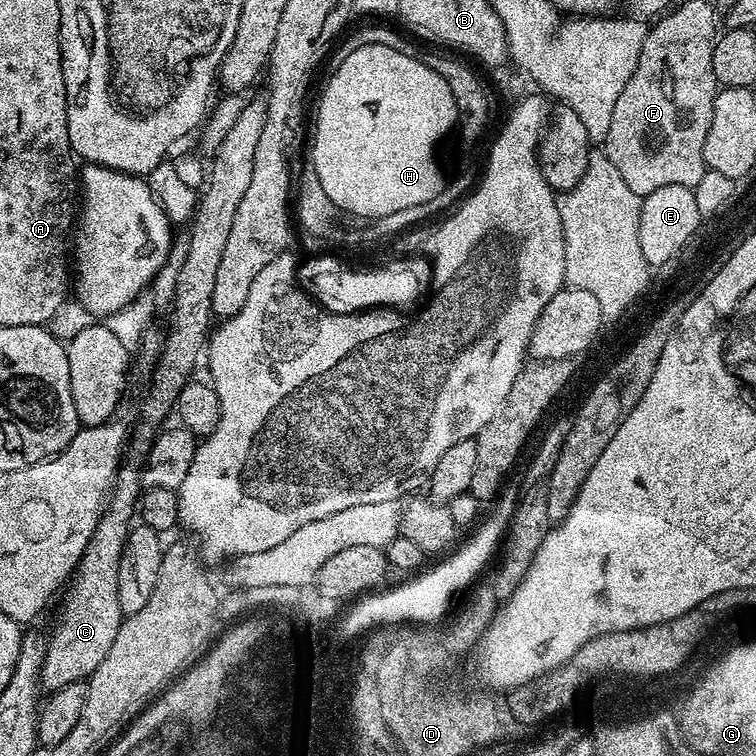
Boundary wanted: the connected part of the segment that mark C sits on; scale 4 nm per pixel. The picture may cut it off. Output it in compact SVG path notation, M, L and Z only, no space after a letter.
M121 467L116 473L116 484L104 506L104 513L100 515L98 526L82 554L80 564L72 573L71 581L63 593L66 601L88 604L88 608L64 609L52 628L52 637L46 640L38 684L41 689L48 688L49 693L87 681L94 670L98 670L98 662L106 658L106 650L110 650L114 638L118 638L120 621L125 617L118 602L118 566L122 562L122 550L126 546L128 530L133 523L132 514L134 518L141 493L141 469Z

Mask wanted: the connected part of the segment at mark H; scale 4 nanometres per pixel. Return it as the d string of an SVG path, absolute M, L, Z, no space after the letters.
M371 44L370 46L358 46L358 50L344 52L344 61L332 72L332 77L328 80L328 85L324 88L324 93L320 96L320 105L316 108L316 133L312 136L312 156L310 162L314 170L318 170L318 182L322 182L322 190L326 190L326 195L330 202L336 204L341 213L349 212L352 216L372 216L379 218L389 216L398 210L405 210L406 207L418 206L419 203L427 202L434 198L436 194L443 190L446 183L446 176L440 173L440 164L436 161L436 143L447 134L453 131L457 123L456 106L451 88L430 66L426 66L412 52L402 54L398 50L390 50L390 46L381 44Z

